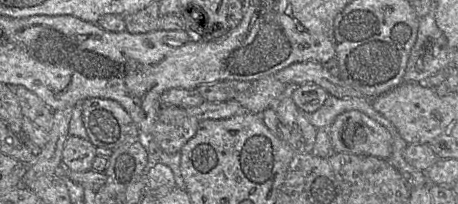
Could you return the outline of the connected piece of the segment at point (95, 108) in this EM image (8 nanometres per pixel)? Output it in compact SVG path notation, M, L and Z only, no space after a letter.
M89 98L83 103L83 123L96 148L117 147L144 138L129 113L115 100Z

